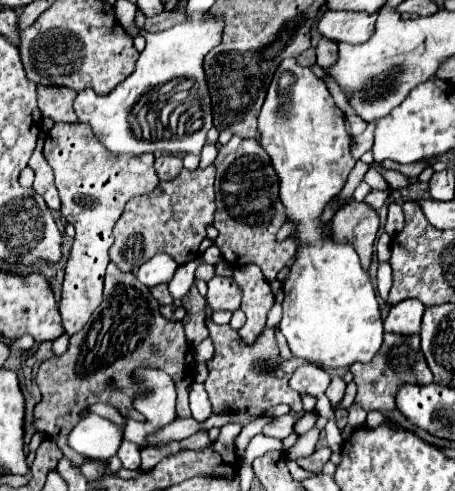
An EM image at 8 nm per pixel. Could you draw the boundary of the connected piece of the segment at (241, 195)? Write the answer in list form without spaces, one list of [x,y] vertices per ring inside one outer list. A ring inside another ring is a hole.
[[[234,136],[228,144],[220,146],[218,156],[214,160],[216,166],[216,182],[214,182],[214,190],[216,190],[216,216],[214,216],[214,226],[218,230],[218,238],[216,238],[216,246],[220,248],[224,260],[232,266],[240,266],[240,264],[258,264],[266,276],[266,280],[274,282],[276,274],[286,266],[286,262],[296,254],[296,240],[286,238],[282,242],[276,240],[278,230],[282,228],[282,224],[286,222],[284,216],[284,204],[280,204],[280,178],[276,176],[276,170],[272,168],[272,162],[268,160],[264,148],[260,148],[260,142],[254,138],[240,138]]]

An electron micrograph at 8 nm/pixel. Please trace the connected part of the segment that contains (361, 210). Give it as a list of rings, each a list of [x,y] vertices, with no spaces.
[[[352,200],[342,206],[332,218],[332,236],[340,244],[352,244],[360,256],[360,264],[368,270],[372,244],[378,232],[378,214],[366,204]]]

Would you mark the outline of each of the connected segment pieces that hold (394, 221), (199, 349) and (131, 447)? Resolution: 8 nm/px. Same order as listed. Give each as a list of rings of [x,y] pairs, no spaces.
[[[390,204],[388,206],[388,218],[386,218],[386,226],[384,226],[384,230],[390,234],[390,236],[394,236],[396,232],[400,232],[404,228],[404,214],[402,214],[402,208],[400,208],[400,204]]]
[[[206,338],[202,340],[196,348],[194,348],[194,356],[196,356],[196,362],[208,362],[214,354],[214,348],[212,348],[212,340]]]
[[[122,440],[116,456],[122,460],[122,466],[124,468],[130,468],[130,470],[140,468],[140,446],[136,446],[134,442]]]

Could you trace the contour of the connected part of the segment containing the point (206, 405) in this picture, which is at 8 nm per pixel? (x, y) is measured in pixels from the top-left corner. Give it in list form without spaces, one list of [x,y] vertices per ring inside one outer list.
[[[194,382],[190,386],[190,408],[192,408],[192,418],[196,418],[198,422],[204,422],[212,414],[208,394],[200,382]]]

